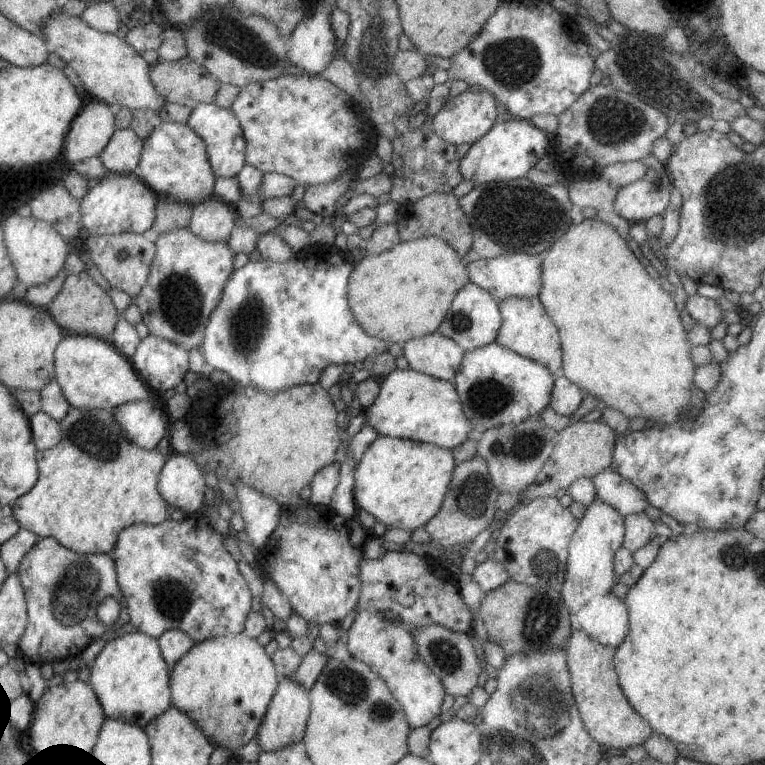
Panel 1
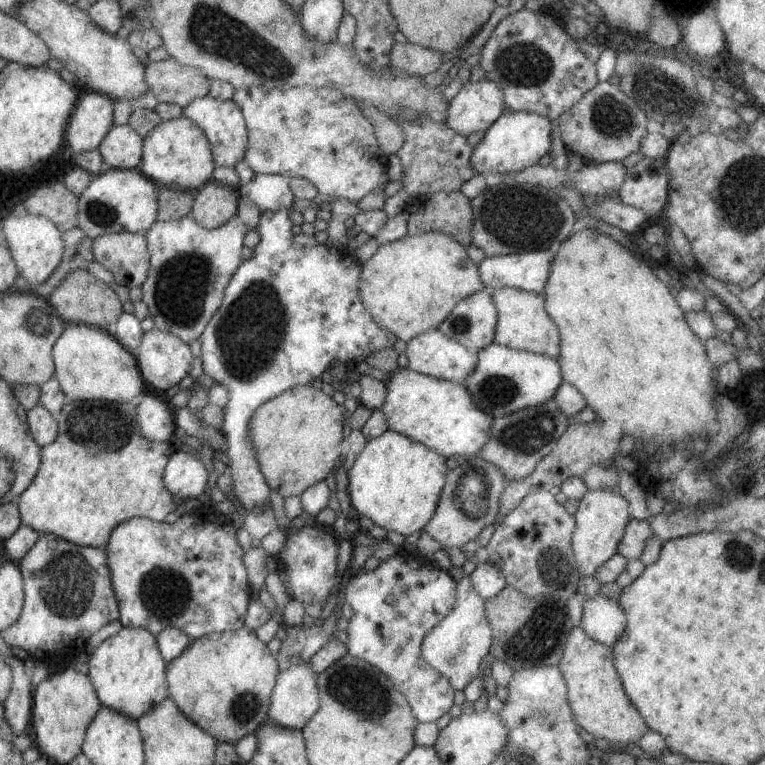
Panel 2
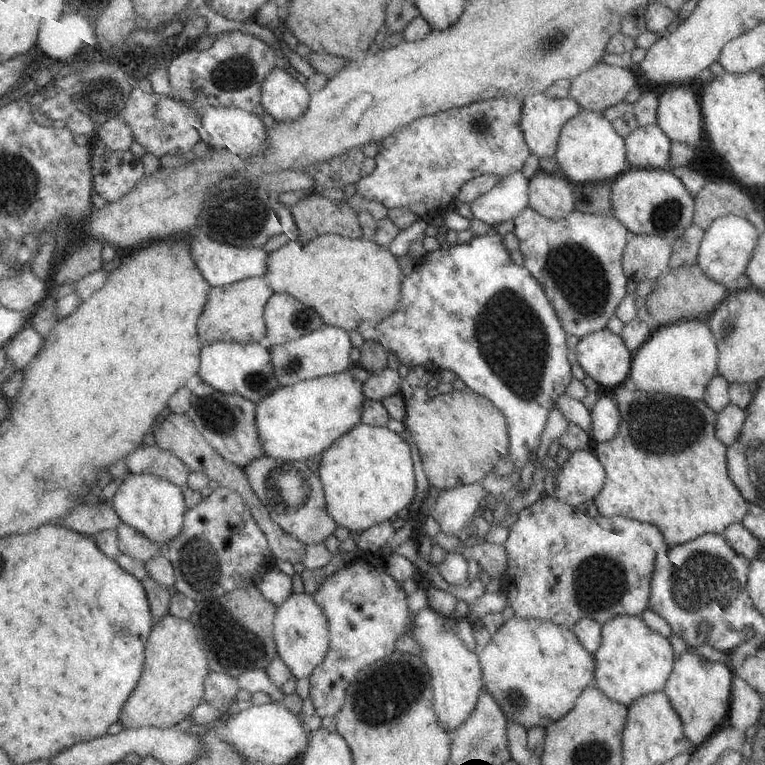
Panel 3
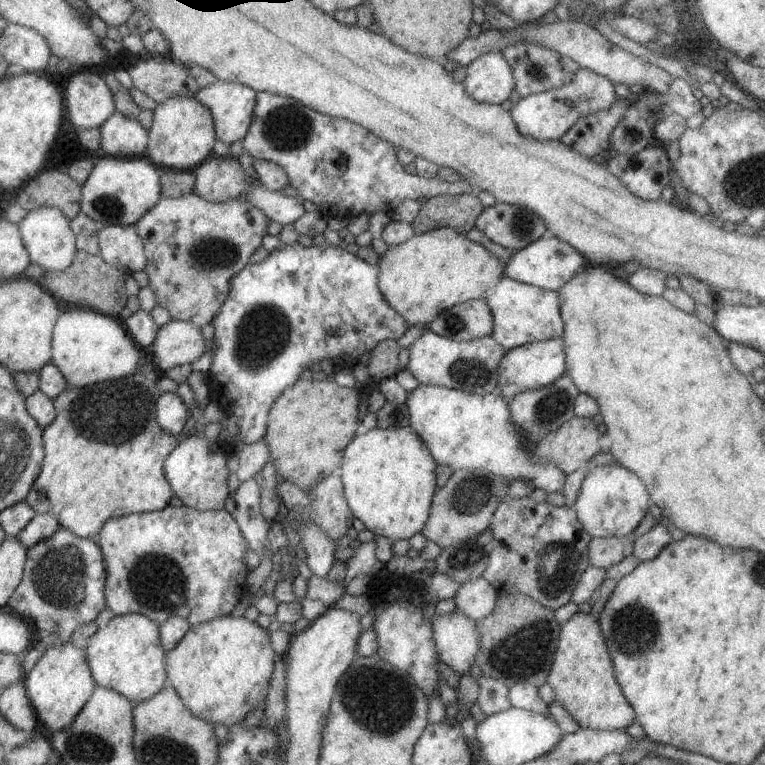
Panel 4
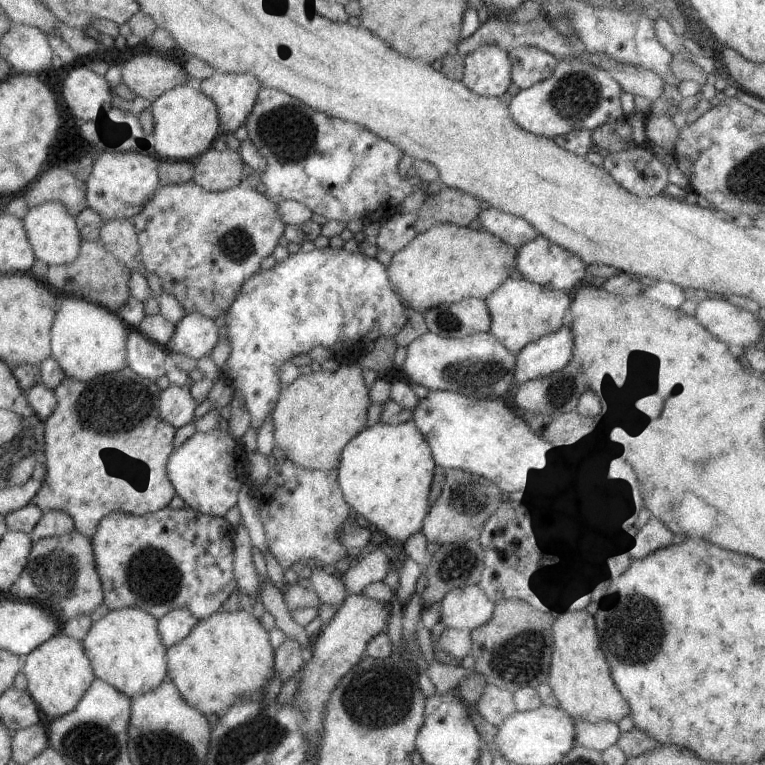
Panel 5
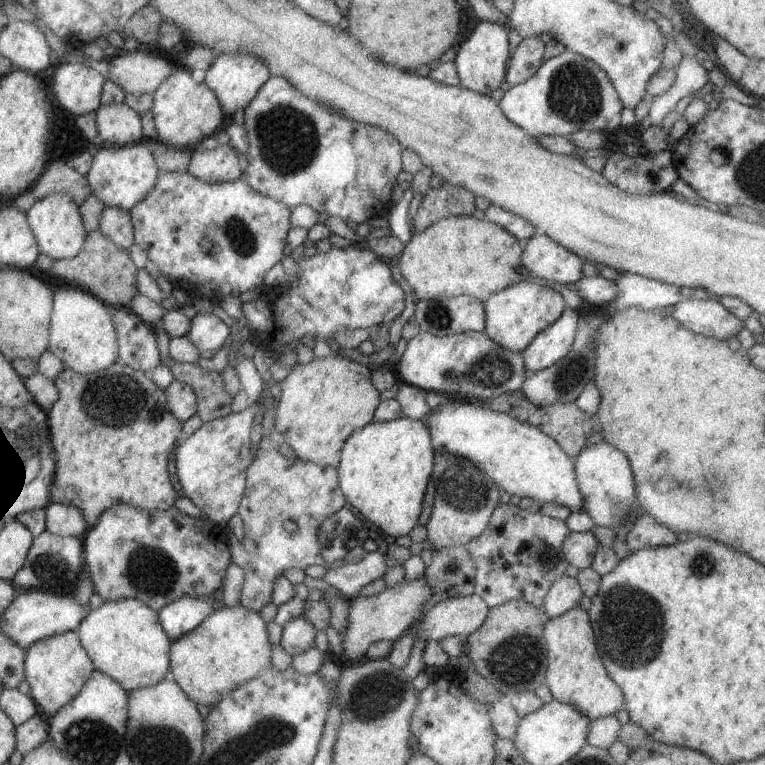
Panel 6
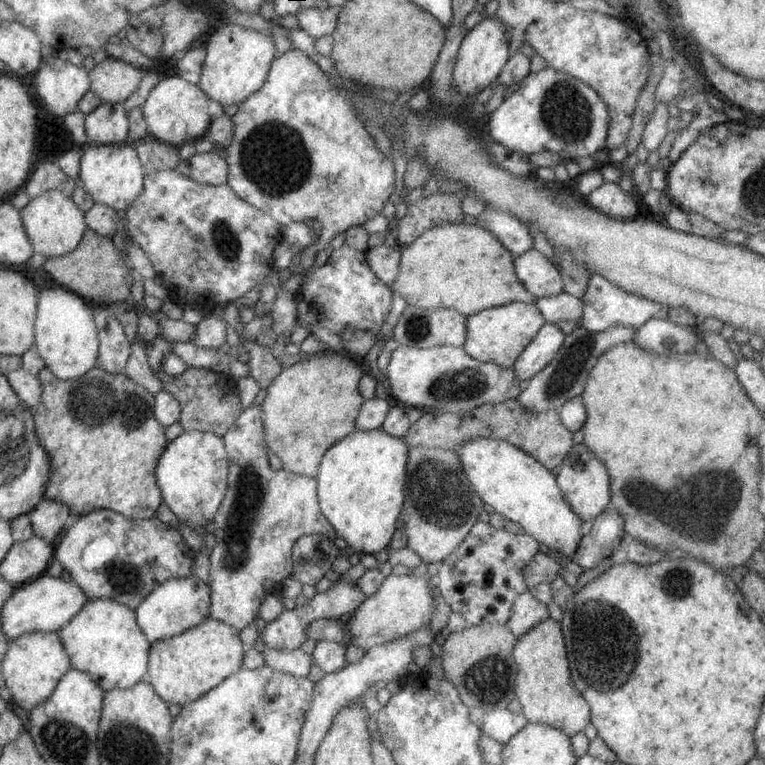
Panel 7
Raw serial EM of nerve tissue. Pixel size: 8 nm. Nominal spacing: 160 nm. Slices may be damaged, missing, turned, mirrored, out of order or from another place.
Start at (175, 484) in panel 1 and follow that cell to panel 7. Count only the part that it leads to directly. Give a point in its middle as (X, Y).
(192, 472)

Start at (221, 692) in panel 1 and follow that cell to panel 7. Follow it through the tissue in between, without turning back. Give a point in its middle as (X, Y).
(180, 669)

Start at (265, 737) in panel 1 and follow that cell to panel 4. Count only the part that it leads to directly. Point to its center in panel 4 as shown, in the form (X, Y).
(316, 658)

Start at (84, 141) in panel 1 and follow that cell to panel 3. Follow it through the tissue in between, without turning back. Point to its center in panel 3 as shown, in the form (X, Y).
(678, 115)

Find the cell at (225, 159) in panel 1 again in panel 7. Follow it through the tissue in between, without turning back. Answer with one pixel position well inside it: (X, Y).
(236, 62)

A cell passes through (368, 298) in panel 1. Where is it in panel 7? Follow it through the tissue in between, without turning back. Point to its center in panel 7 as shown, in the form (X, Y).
(464, 268)

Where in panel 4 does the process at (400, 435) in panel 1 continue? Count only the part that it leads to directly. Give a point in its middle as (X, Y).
(466, 432)

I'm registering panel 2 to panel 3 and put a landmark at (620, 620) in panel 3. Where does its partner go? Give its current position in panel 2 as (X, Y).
(139, 625)

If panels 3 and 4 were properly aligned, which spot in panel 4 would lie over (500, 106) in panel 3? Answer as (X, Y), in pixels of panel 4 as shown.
(269, 101)

